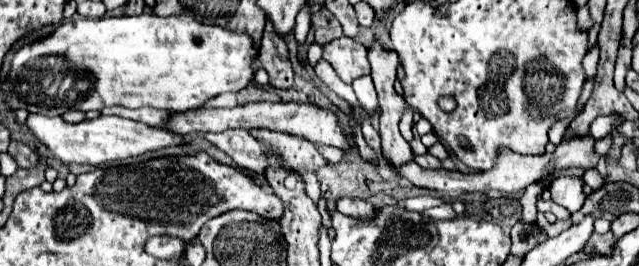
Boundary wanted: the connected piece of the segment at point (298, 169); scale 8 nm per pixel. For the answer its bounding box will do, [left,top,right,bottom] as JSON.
[249,129,327,201]

